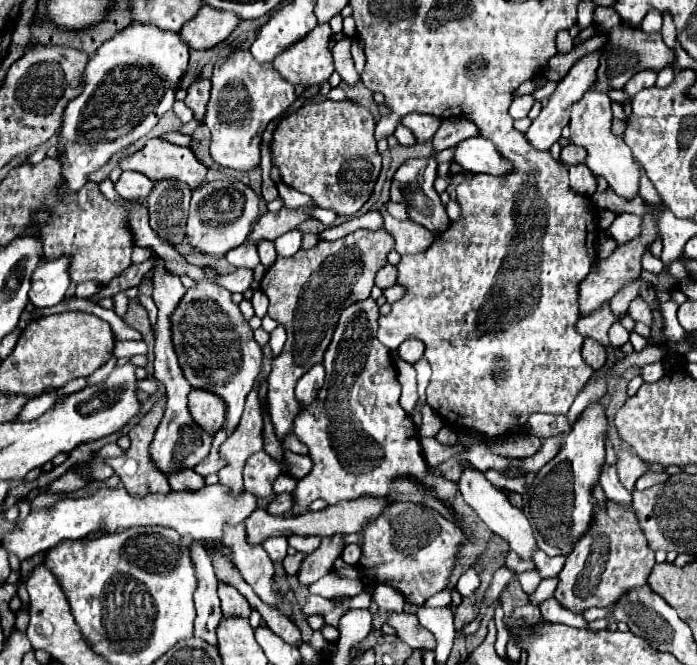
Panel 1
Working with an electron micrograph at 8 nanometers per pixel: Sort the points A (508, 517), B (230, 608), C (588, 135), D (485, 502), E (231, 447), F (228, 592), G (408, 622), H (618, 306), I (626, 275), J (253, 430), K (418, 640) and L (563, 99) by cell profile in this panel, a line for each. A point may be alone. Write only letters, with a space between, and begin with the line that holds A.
A D
B F
C
E J
G K
H
I
L

